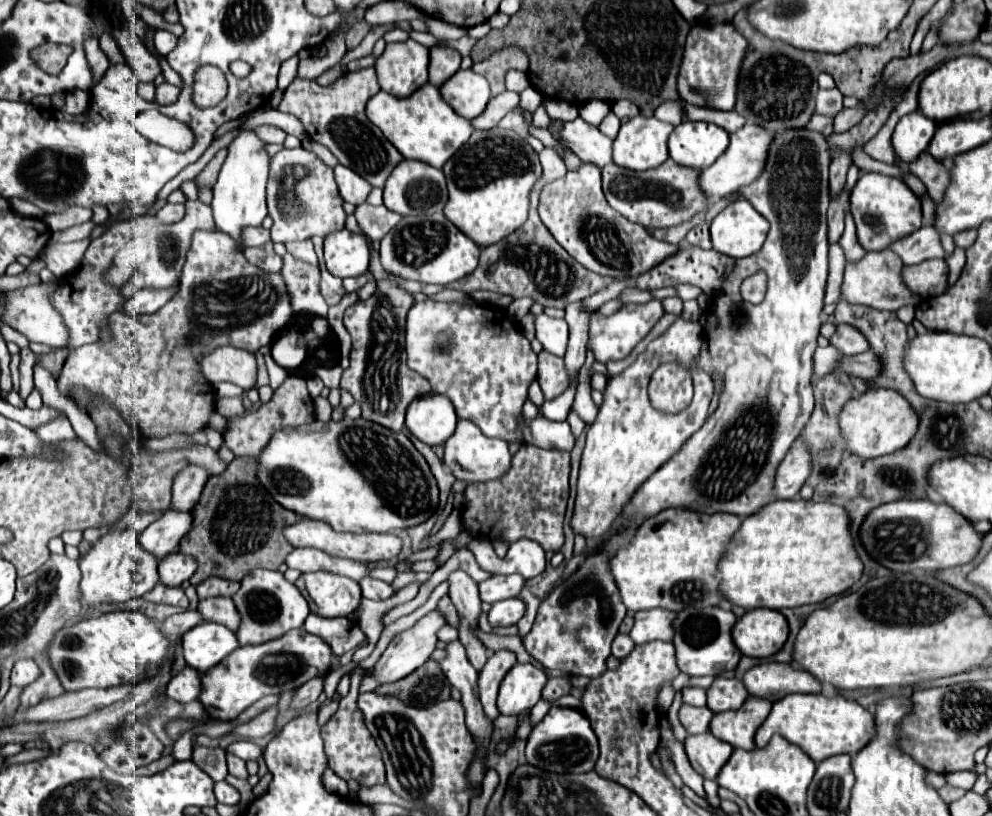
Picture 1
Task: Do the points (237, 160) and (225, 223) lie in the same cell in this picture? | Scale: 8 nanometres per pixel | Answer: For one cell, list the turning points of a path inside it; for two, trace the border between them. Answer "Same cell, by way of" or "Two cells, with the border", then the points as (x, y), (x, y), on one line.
Same cell, by way of (227, 212)

